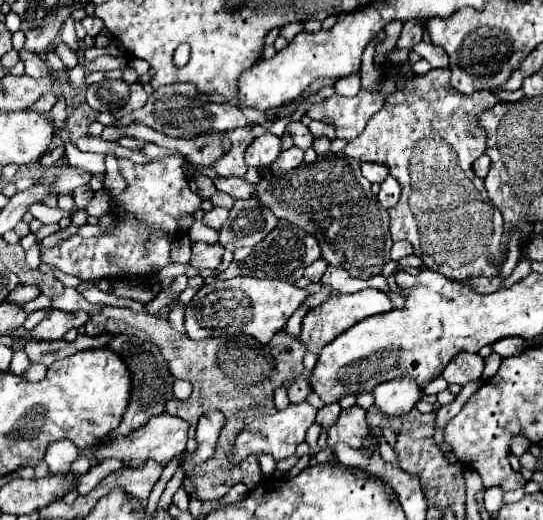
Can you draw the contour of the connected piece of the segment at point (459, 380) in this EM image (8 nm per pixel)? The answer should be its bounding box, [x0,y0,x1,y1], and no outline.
[443,353,485,385]

